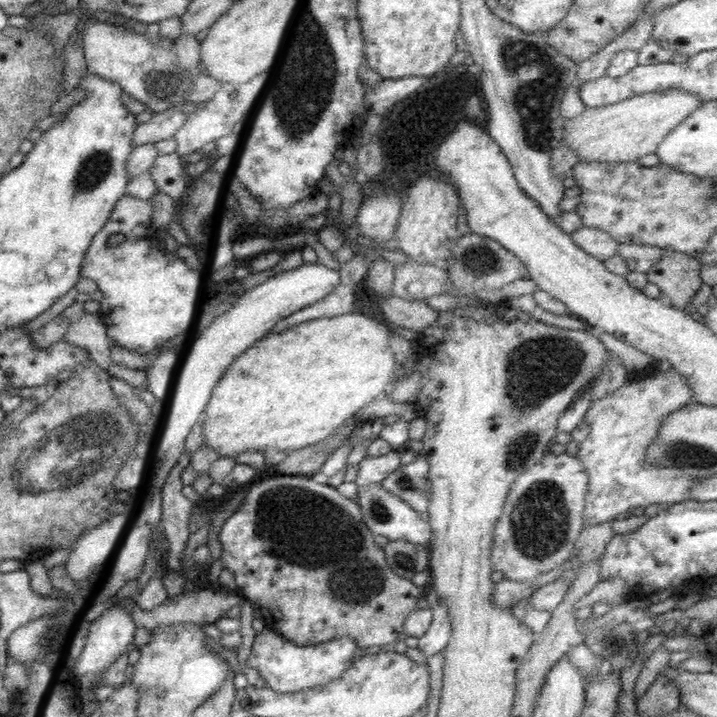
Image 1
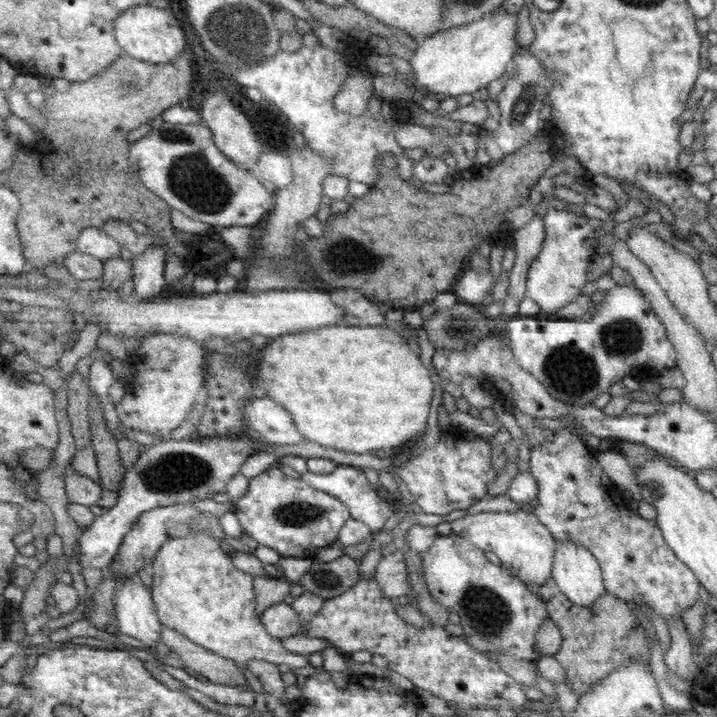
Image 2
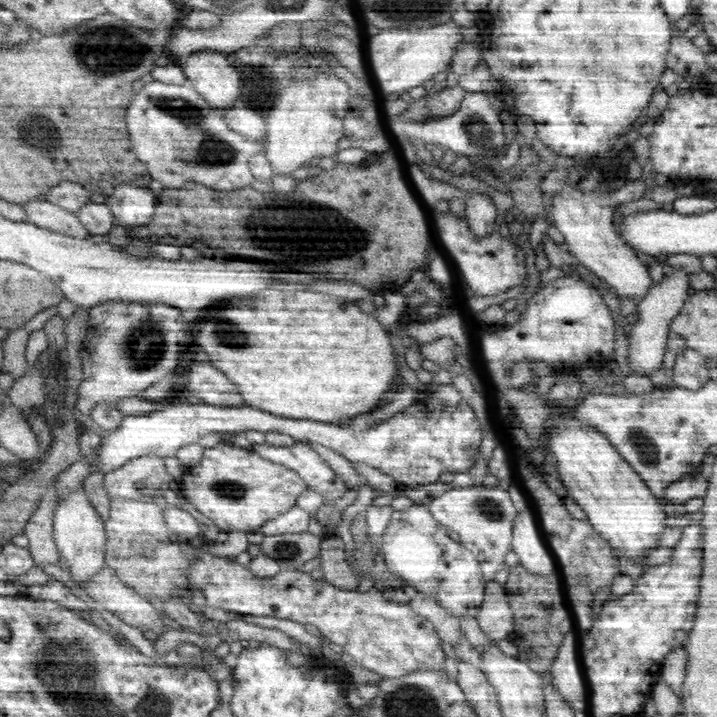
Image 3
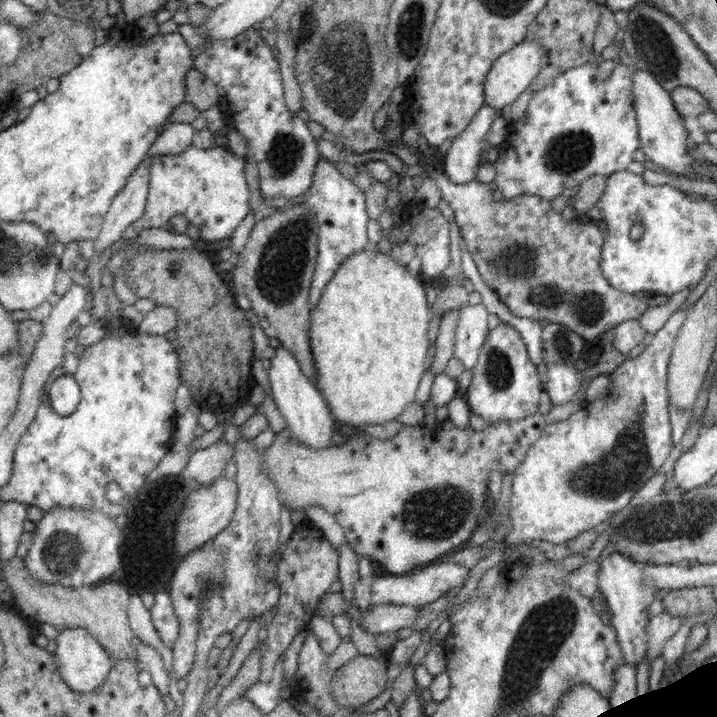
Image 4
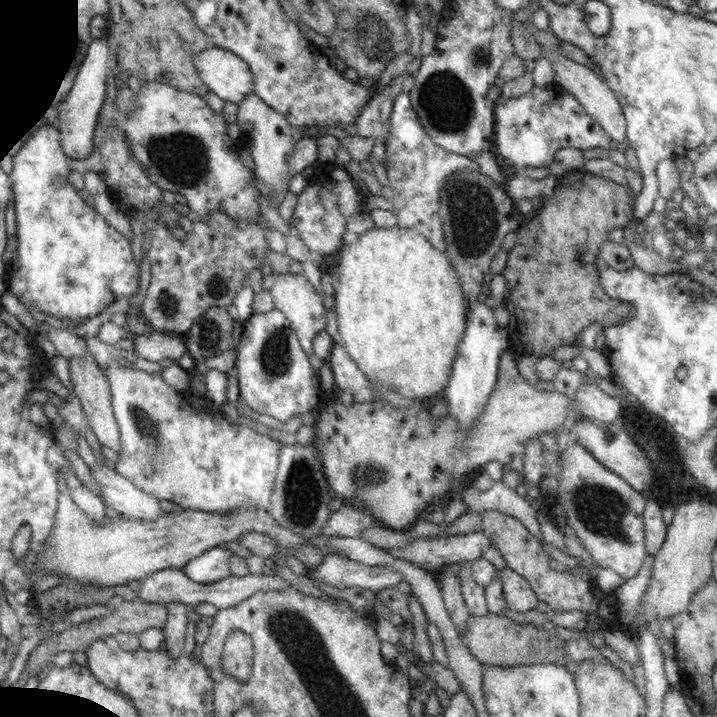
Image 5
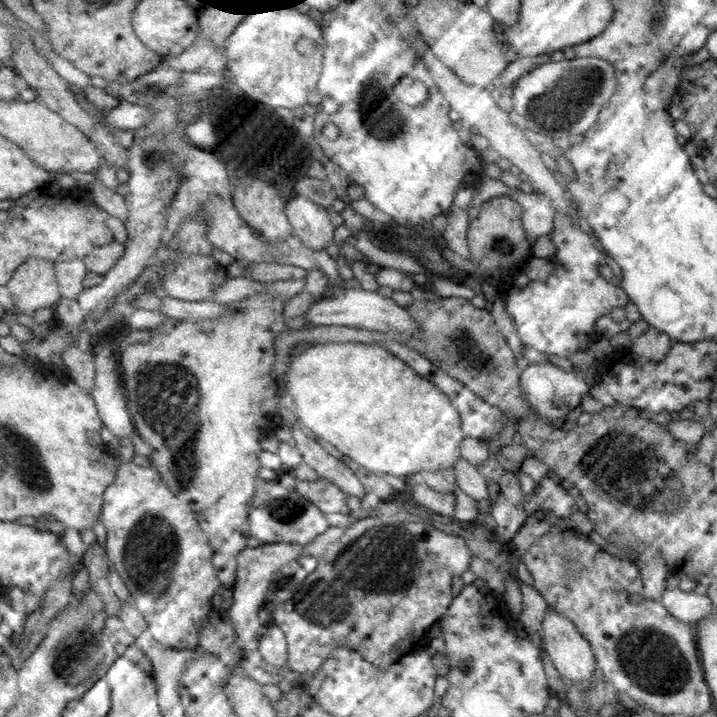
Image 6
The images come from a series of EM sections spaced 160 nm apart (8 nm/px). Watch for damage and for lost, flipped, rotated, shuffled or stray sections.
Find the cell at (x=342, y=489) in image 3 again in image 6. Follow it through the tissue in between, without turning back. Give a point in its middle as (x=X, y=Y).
(x=326, y=497)

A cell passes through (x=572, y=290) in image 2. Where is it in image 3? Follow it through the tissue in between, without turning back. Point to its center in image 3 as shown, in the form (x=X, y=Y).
(x=492, y=265)

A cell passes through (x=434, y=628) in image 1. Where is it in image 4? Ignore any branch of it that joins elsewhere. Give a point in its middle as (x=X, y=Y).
(x=563, y=382)

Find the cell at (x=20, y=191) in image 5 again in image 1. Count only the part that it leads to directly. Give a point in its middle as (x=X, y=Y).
(x=286, y=667)

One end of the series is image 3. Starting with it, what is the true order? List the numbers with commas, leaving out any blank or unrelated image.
3, 2, 5, 4, 6, 1

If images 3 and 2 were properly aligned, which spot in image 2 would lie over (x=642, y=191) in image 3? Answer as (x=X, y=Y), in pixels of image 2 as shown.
(x=684, y=189)

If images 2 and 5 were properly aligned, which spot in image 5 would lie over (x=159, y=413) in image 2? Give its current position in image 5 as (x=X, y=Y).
(x=358, y=512)

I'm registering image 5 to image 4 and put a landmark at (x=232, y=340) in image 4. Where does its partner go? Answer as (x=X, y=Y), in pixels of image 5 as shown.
(x=532, y=274)

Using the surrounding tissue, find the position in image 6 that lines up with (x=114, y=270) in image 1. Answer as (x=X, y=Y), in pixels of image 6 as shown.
(x=601, y=296)

